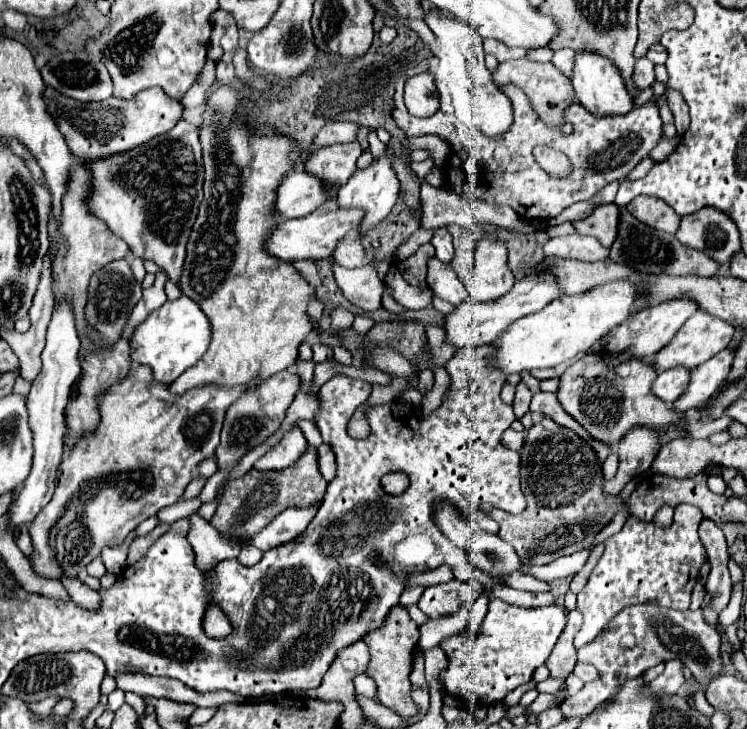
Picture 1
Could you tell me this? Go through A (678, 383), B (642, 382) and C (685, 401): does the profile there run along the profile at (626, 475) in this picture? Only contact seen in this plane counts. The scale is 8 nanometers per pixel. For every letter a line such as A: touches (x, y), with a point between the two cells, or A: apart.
A: apart
B: touches (643, 427)
C: apart

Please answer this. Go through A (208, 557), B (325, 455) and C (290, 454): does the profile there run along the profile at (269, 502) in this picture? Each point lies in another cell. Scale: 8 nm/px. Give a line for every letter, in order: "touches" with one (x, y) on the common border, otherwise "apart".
A: touches (221, 535)
B: touches (318, 468)
C: touches (285, 467)

